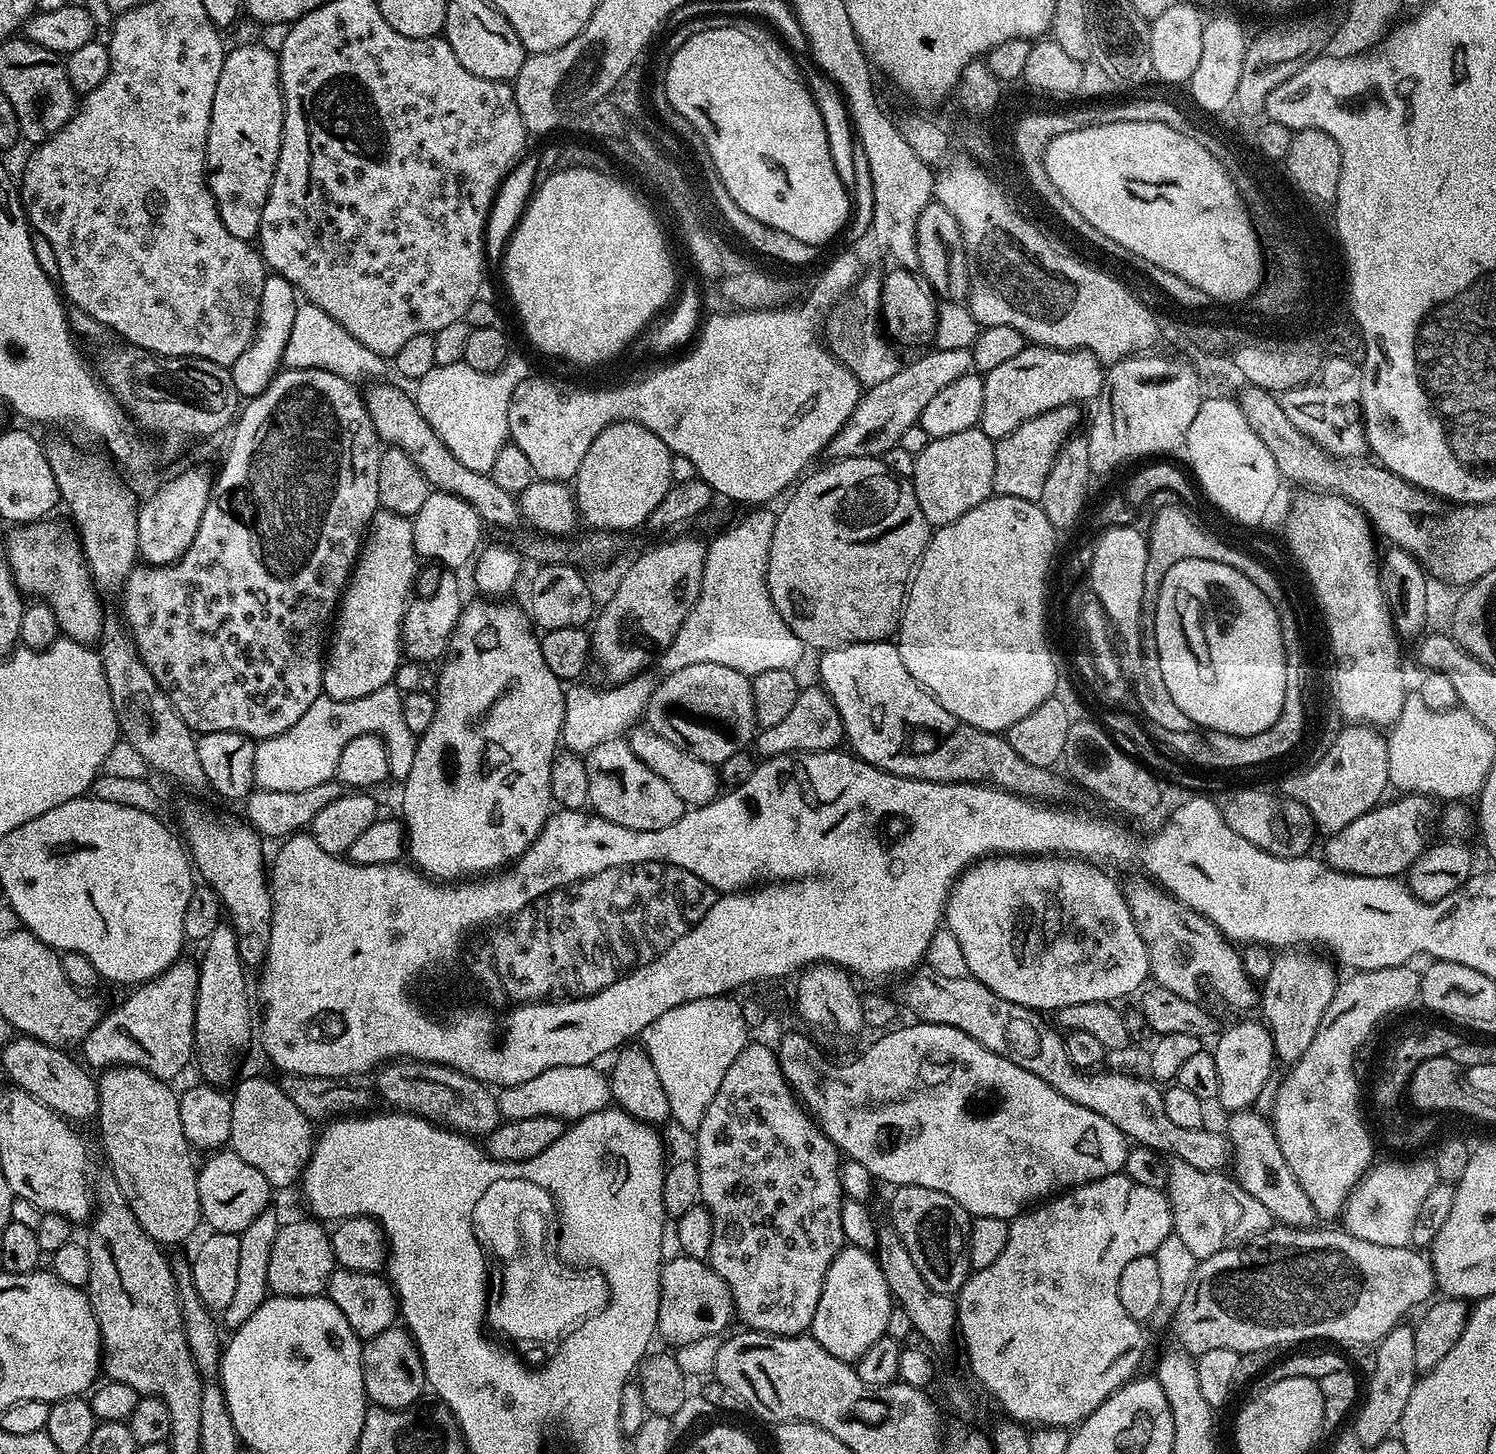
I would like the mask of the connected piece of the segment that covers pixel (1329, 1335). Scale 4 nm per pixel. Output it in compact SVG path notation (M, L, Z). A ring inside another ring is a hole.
M1273 1226L1263 1235L1253 1236L1239 1246L1226 1247L1212 1257L1199 1261L1186 1286L1181 1304L1170 1320L1170 1327L1172 1326L1172 1332L1176 1335L1177 1342L1175 1343L1193 1357L1202 1355L1206 1350L1222 1350L1223 1348L1241 1354L1260 1352L1263 1348L1276 1348L1279 1344L1296 1344L1299 1340L1341 1340L1344 1344L1370 1344L1372 1346L1381 1341L1393 1327L1399 1325L1405 1319L1403 1316L1411 1308L1419 1309L1433 1299L1434 1293L1437 1291L1436 1275L1432 1269L1431 1259L1423 1251L1411 1246L1399 1248L1399 1243L1396 1242L1390 1244L1366 1242L1362 1238L1354 1238L1349 1232L1345 1232L1339 1227L1336 1227L1337 1229L1320 1227Z

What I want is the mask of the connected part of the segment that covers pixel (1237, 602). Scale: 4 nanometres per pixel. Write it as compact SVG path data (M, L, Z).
M1186 558L1176 562L1162 578L1158 590L1154 642L1160 651L1158 667L1166 678L1170 698L1190 718L1193 725L1222 734L1260 734L1277 722L1286 694L1286 658L1284 643L1274 606L1234 566L1227 562Z

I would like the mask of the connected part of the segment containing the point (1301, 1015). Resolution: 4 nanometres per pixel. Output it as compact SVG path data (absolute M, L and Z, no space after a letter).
M1284 950L1273 955L1276 957L1268 968L1264 988L1262 984L1258 992L1258 1009L1264 1015L1262 1023L1272 1041L1272 1052L1277 1061L1285 1060L1288 1066L1295 1064L1314 1040L1318 1022L1322 1022L1322 1014L1326 1014L1338 987L1337 969L1323 955L1311 956L1308 952Z

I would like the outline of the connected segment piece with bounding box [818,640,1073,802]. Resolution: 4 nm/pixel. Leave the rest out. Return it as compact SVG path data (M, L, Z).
M875 640L843 644L821 651L819 656L819 687L828 693L842 718L846 744L849 744L847 747L867 764L895 776L908 776L911 780L943 784L987 784L1037 802L1064 802L1071 794L1073 785L1063 775L1060 777L1052 768L1030 766L1030 762L1020 757L1001 733L975 728L950 714L950 710L941 706L931 692L913 678L910 670L906 670L906 662L902 662L902 654L895 643Z

